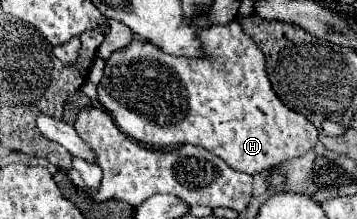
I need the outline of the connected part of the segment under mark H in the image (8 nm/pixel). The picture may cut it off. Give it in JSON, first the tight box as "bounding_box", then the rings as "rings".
{"bounding_box":[98,20,318,174],"rings":[[[236,20],[224,26],[202,26],[198,38],[204,52],[204,56],[198,58],[164,54],[150,42],[134,40],[106,60],[104,78],[98,86],[98,100],[126,136],[150,146],[198,144],[220,156],[234,170],[248,174],[270,170],[314,148],[318,140],[316,128],[302,114],[286,108],[274,94],[266,76],[262,50],[242,32]]]}

